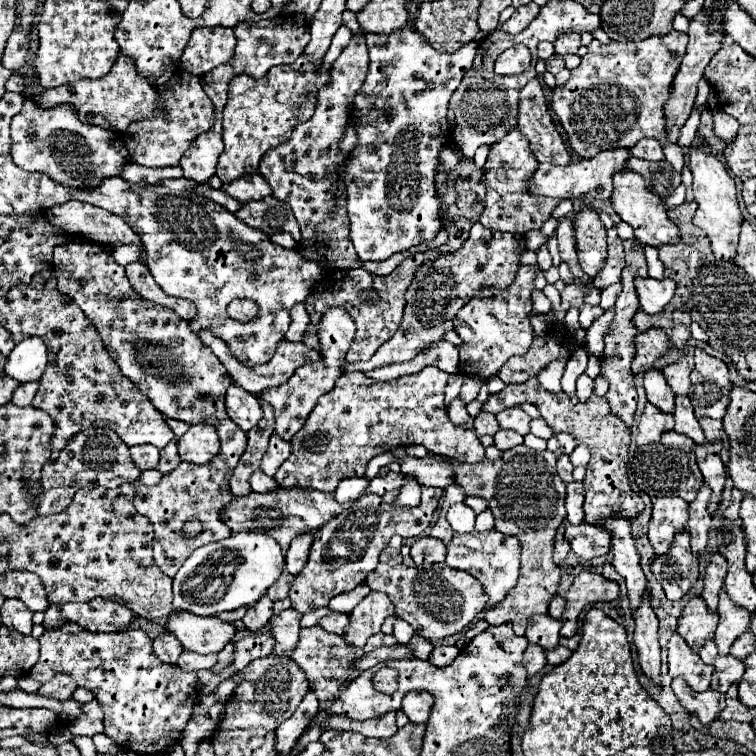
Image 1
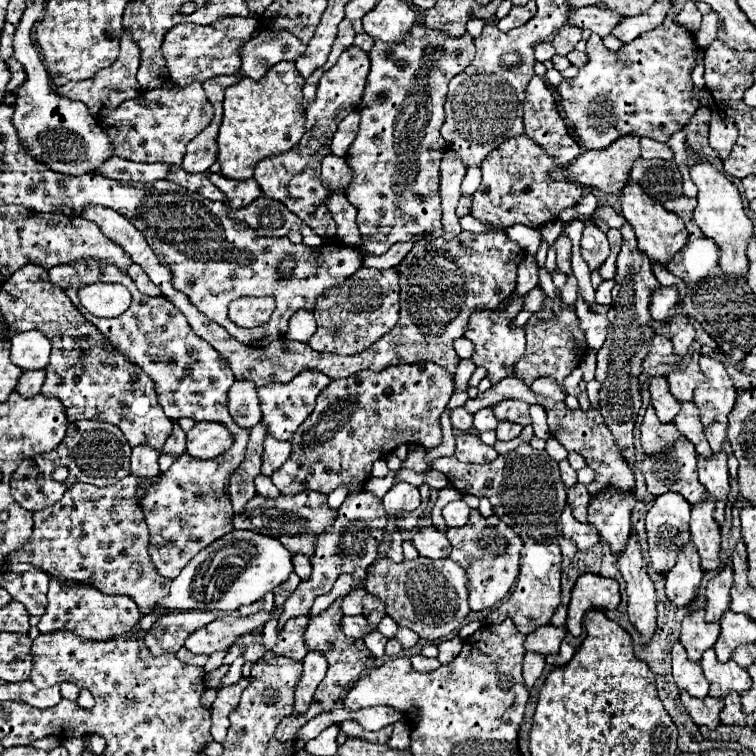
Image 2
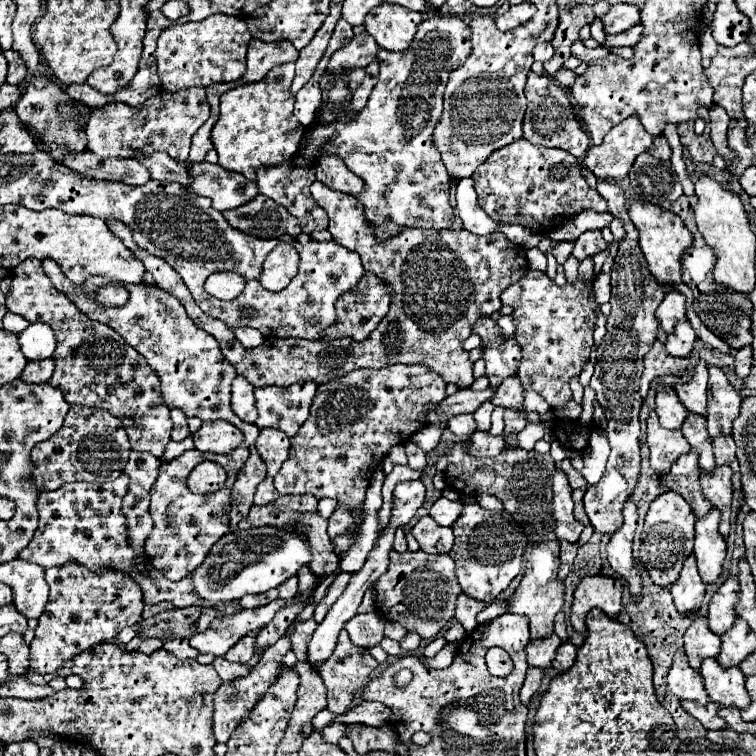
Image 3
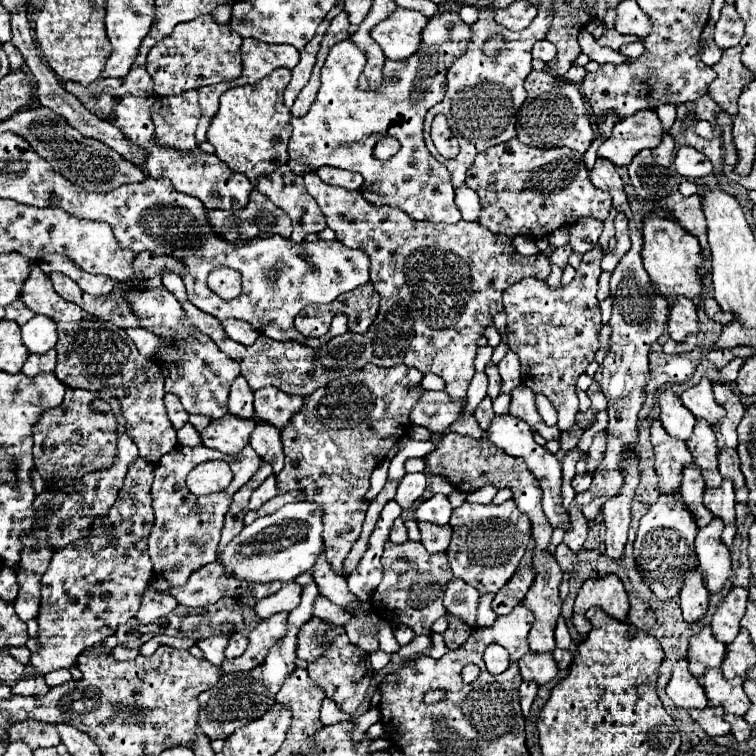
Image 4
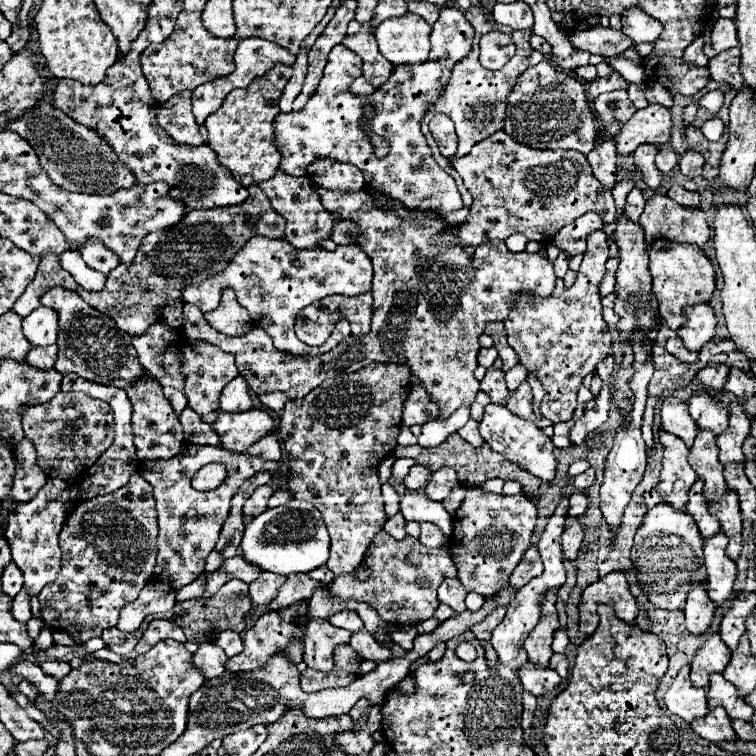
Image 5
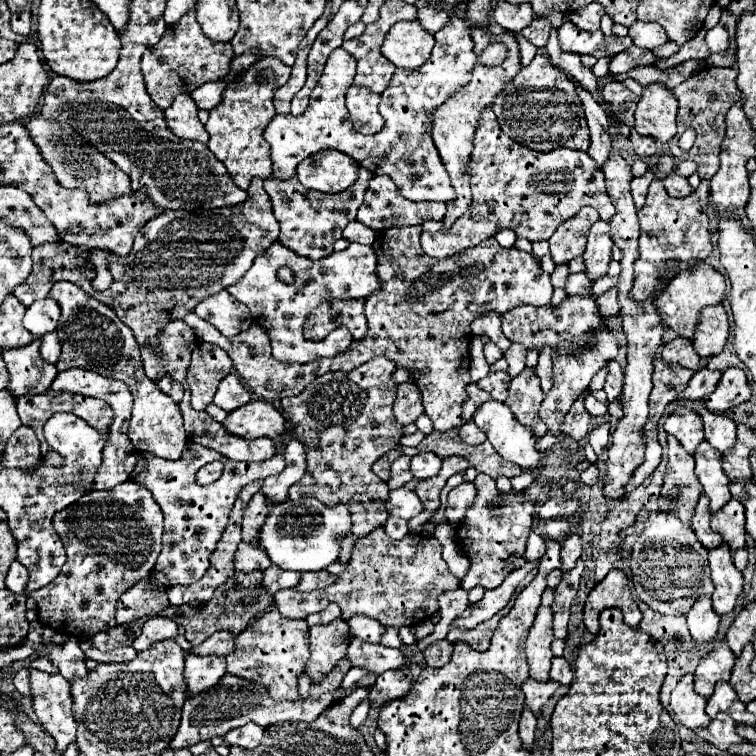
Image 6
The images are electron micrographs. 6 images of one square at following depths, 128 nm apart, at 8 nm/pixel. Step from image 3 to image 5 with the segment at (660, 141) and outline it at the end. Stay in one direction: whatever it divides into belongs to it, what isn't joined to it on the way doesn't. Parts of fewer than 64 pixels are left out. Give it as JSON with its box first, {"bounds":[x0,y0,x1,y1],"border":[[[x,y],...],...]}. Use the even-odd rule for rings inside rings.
{"bounds":[656,148,678,174],"border":[[[660,148],[658,156],[656,156],[656,166],[662,174],[668,174],[674,170],[674,166],[678,164],[678,156],[676,152],[672,152],[670,148]]]}

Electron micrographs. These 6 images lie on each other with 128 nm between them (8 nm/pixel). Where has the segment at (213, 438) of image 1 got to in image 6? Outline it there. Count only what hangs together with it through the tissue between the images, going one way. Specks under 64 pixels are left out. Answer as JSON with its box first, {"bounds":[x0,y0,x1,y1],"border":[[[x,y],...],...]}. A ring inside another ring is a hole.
{"bounds":[222,400,286,438],"border":[[[252,400],[242,408],[236,408],[222,422],[224,428],[242,438],[278,438],[286,434],[286,418],[270,404],[262,400]]]}

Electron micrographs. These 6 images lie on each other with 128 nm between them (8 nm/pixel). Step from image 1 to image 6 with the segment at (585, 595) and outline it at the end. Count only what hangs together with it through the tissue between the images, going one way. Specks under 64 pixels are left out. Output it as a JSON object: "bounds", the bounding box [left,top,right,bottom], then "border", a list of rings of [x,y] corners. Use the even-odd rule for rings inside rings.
{"bounds":[584,568,642,634],"border":[[[612,568],[606,578],[594,586],[584,604],[584,624],[592,634],[598,634],[600,630],[598,616],[604,608],[620,608],[624,612],[624,622],[632,628],[638,628],[642,620],[642,612],[632,600],[628,578],[618,568]]]}

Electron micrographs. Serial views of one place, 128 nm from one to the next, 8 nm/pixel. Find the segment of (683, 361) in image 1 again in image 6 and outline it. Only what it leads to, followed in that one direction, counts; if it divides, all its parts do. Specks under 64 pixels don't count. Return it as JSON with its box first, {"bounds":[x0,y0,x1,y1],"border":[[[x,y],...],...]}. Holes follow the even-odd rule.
{"bounds":[696,408,736,454],"border":[[[698,408],[696,410],[702,420],[704,420],[704,436],[706,440],[720,450],[722,454],[732,448],[732,444],[736,444],[736,422],[728,416],[722,414],[712,414],[706,408]]]}

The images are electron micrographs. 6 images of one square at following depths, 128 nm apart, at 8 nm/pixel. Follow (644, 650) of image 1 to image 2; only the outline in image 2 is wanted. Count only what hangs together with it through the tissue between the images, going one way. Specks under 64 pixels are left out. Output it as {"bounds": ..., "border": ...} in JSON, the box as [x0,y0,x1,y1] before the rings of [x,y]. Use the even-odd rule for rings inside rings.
{"bounds":[618,532,656,644],"border":[[[636,532],[628,538],[628,548],[618,556],[618,570],[626,582],[630,622],[642,634],[642,644],[646,644],[656,628],[656,592]]]}

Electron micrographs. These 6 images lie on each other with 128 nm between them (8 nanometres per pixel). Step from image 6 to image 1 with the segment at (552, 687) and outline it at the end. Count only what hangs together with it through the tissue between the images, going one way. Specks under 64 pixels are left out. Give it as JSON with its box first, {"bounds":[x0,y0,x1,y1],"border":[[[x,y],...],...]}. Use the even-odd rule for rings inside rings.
{"bounds":[526,616,562,650],"border":[[[532,616],[526,628],[526,638],[530,644],[538,644],[544,650],[552,650],[560,642],[562,622],[552,616]]]}

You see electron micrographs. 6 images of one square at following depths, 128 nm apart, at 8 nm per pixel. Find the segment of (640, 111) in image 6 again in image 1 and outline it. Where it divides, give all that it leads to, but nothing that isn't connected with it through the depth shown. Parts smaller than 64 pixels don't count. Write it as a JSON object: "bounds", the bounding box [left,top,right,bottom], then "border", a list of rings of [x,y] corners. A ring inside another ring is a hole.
{"bounds":[528,148,630,200],"border":[[[616,148],[608,152],[596,154],[592,160],[574,160],[566,166],[554,166],[554,164],[540,164],[536,174],[532,176],[528,190],[542,196],[556,196],[556,198],[576,198],[582,194],[592,194],[600,200],[606,200],[612,196],[614,184],[612,176],[626,168],[626,160],[630,158],[628,148]]]}

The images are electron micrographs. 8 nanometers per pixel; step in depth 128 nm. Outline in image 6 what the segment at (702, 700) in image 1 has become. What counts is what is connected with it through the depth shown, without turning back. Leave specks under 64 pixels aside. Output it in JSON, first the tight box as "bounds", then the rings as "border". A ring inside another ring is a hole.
{"bounds":[696,712,744,750],"border":[[[722,712],[706,728],[698,728],[696,734],[720,750],[728,750],[730,746],[744,742],[736,732],[736,723]]]}

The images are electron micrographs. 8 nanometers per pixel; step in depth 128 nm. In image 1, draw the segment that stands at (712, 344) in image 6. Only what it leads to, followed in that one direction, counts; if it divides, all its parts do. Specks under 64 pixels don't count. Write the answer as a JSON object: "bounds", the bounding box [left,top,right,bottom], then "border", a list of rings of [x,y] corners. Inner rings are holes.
{"bounds":[634,278,676,316],"border":[[[636,278],[634,280],[638,298],[640,298],[640,308],[648,312],[650,316],[656,316],[664,310],[664,306],[672,300],[676,284],[672,280],[654,280],[654,278]]]}

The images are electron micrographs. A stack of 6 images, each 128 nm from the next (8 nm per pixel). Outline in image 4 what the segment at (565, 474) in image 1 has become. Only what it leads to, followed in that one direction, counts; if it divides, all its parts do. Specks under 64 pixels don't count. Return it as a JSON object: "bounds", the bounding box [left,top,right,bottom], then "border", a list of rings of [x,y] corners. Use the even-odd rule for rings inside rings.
{"bounds":[572,472,592,492],"border":[[[590,472],[576,474],[576,476],[574,476],[574,480],[572,480],[572,488],[574,488],[576,492],[584,492],[590,484],[592,484],[592,474],[590,474]]]}

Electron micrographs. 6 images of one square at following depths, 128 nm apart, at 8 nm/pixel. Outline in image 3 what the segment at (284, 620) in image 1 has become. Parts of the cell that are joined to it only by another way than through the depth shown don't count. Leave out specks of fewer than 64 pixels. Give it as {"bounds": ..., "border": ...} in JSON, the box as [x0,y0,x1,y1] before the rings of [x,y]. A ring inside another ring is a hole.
{"bounds":[290,618,316,660],"border":[[[310,618],[306,622],[298,622],[292,636],[290,636],[290,642],[292,642],[292,652],[296,654],[298,660],[306,660],[308,658],[308,642],[310,642],[310,636],[312,632],[316,630],[316,620]]]}

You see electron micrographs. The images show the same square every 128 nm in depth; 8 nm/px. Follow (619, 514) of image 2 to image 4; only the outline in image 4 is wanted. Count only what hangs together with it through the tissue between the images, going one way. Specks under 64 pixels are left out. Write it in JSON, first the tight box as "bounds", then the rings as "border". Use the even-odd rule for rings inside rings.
{"bounds":[574,160,668,520],"border":[[[596,160],[594,168],[590,170],[590,180],[592,184],[596,184],[596,188],[602,188],[606,192],[612,194],[614,198],[614,208],[618,212],[626,212],[628,220],[630,220],[630,238],[632,238],[632,248],[628,250],[628,254],[618,262],[616,270],[612,272],[612,280],[610,280],[610,290],[612,290],[612,300],[614,300],[614,310],[612,310],[612,318],[610,318],[610,326],[612,326],[612,348],[610,354],[604,358],[600,370],[596,372],[594,380],[600,384],[600,390],[606,394],[608,398],[608,450],[604,460],[600,462],[600,468],[594,472],[594,480],[592,486],[586,492],[577,493],[574,500],[580,508],[580,512],[588,518],[594,520],[602,508],[602,504],[620,494],[620,486],[624,484],[624,478],[618,470],[618,462],[620,462],[620,452],[624,448],[638,448],[638,412],[642,410],[644,402],[646,402],[646,380],[650,376],[650,368],[648,368],[648,352],[650,352],[650,344],[656,342],[668,322],[668,316],[652,316],[652,306],[654,306],[654,298],[656,298],[656,290],[650,284],[650,278],[642,266],[642,234],[636,230],[634,220],[632,220],[632,210],[628,206],[626,194],[624,194],[624,184],[622,178],[616,172],[616,166],[610,160]]]}

